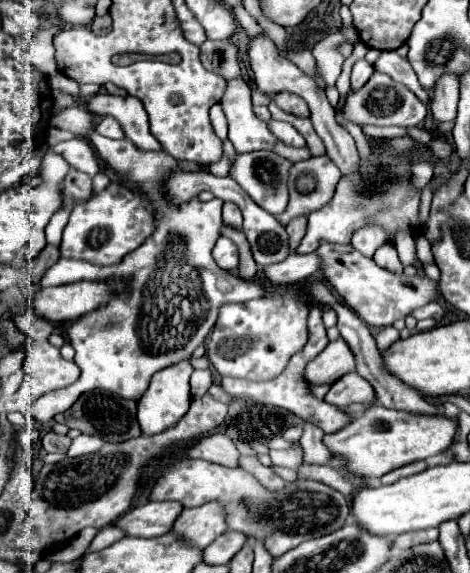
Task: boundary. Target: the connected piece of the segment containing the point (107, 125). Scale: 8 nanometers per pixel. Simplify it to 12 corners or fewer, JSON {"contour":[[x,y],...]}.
{"contour":[[110,116],[96,124],[108,138],[124,138],[120,124]]}

